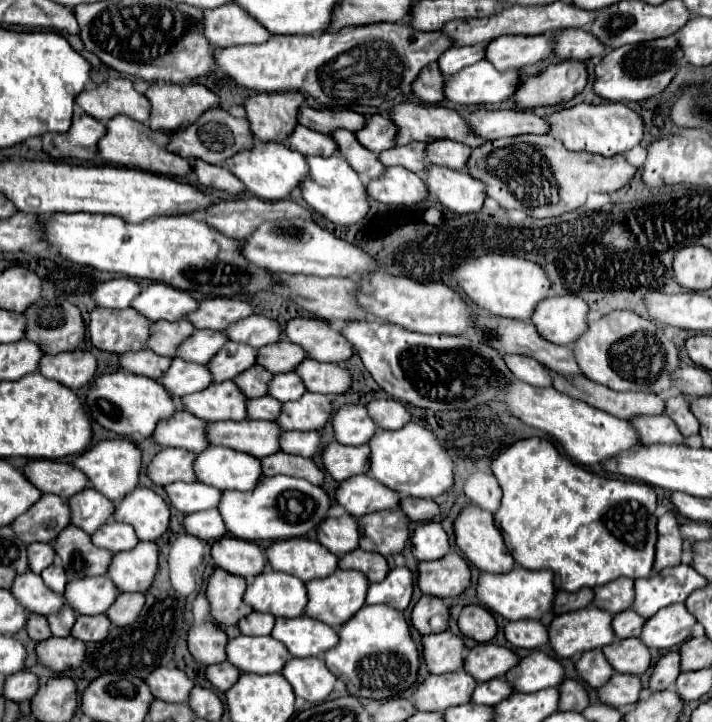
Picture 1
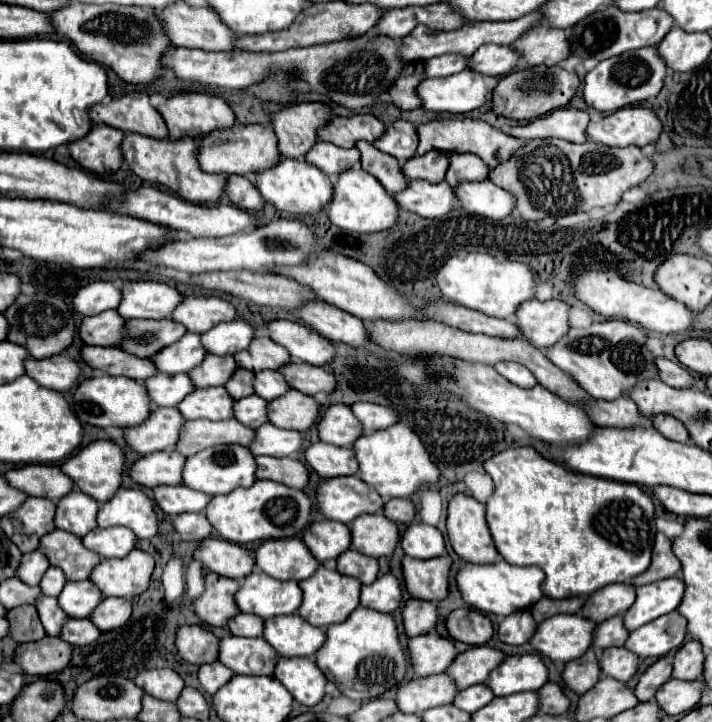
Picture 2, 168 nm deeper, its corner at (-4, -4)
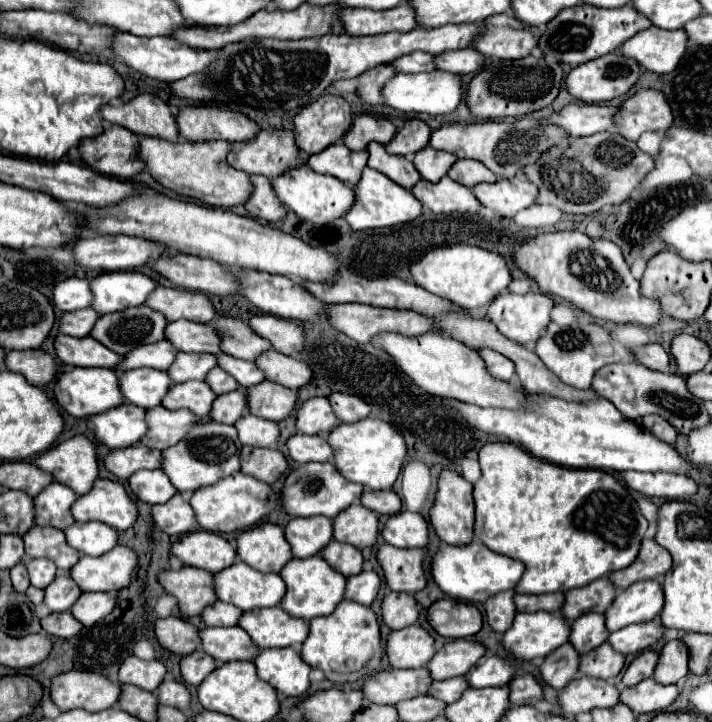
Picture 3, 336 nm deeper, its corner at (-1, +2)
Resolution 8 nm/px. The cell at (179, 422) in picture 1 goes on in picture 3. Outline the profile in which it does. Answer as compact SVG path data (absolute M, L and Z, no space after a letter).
M124 402L116 408L110 408L108 412L88 416L86 420L92 424L92 432L98 442L110 450L116 450L140 442L148 430L144 424L144 412L144 408L136 408L134 404Z

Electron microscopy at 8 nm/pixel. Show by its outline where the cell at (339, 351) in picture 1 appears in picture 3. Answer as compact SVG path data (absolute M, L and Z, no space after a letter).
M256 314L248 320L248 326L262 338L266 338L276 352L286 356L298 356L304 348L304 330L292 322L272 314Z

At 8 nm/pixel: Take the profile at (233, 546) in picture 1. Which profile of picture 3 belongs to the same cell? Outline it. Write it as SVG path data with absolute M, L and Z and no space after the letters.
M204 530L184 534L170 546L170 552L182 560L182 564L202 568L212 574L228 568L236 560L236 550L228 540Z

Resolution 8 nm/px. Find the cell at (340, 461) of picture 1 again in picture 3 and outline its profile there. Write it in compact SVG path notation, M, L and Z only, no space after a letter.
M294 434L288 442L288 456L294 462L328 462L332 458L332 448L328 446L324 436L308 436L308 434Z

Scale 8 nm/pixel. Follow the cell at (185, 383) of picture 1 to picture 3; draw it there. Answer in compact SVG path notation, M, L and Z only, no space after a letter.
M136 368L132 372L122 372L118 376L118 386L126 402L136 404L140 408L158 406L164 398L164 392L172 386L166 372L152 370L152 368Z

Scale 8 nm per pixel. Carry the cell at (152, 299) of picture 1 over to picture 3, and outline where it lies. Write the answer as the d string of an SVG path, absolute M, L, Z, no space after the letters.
M104 272L90 282L90 288L90 306L100 314L108 314L144 304L156 282L142 272Z

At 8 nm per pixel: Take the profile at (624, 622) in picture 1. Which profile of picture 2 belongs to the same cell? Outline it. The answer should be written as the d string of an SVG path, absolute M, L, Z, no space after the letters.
M623 616L609 618L607 622L601 622L595 630L595 646L609 648L609 646L623 646L629 638L629 630L623 624Z

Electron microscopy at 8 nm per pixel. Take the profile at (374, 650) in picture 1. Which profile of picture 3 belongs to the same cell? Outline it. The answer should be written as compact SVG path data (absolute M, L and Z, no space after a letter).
M346 600L340 602L332 614L310 620L310 632L308 638L302 642L300 656L308 666L320 668L326 676L330 670L342 674L362 674L364 668L366 674L378 672L382 658L382 644L376 614L368 606L352 604Z

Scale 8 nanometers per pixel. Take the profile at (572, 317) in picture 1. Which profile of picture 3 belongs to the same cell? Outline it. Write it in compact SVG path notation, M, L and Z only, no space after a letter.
M498 294L488 310L486 318L498 326L498 330L518 344L534 346L550 324L550 310L554 302L546 294Z

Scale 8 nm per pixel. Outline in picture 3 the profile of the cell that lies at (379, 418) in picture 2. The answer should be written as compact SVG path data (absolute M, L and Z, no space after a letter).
M330 394L328 402L340 422L358 422L370 414L368 404L352 394Z

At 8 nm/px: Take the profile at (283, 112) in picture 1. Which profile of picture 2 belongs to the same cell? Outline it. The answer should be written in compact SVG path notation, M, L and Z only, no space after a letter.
M295 102L271 114L271 128L277 136L279 154L303 158L317 142L317 128L327 124L331 112L321 102Z

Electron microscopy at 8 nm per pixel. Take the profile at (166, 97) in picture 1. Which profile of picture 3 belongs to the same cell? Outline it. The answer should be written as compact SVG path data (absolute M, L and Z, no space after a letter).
M186 106L176 116L184 140L248 142L258 134L258 124L240 112L214 106Z

